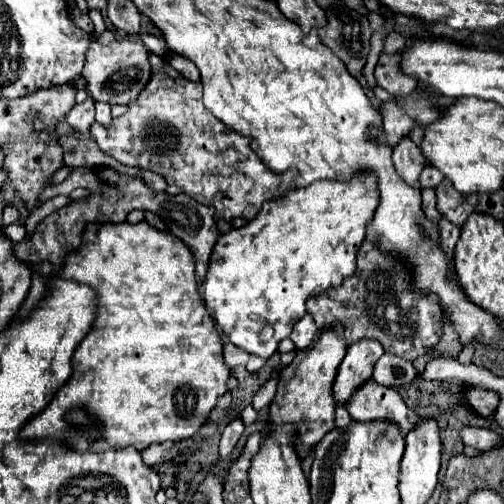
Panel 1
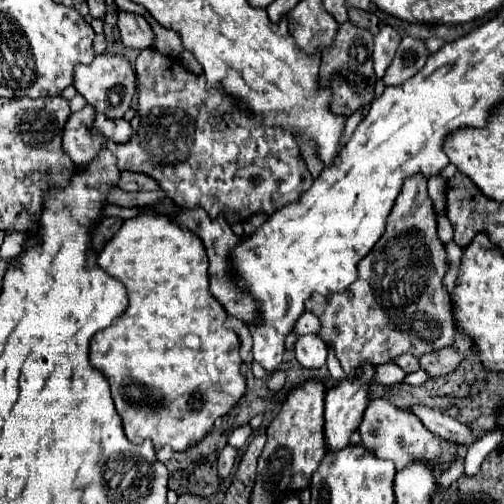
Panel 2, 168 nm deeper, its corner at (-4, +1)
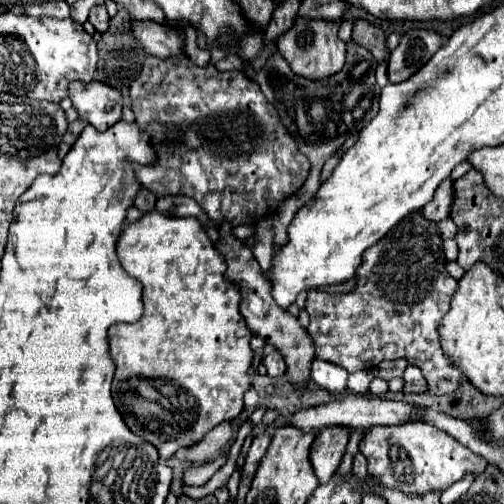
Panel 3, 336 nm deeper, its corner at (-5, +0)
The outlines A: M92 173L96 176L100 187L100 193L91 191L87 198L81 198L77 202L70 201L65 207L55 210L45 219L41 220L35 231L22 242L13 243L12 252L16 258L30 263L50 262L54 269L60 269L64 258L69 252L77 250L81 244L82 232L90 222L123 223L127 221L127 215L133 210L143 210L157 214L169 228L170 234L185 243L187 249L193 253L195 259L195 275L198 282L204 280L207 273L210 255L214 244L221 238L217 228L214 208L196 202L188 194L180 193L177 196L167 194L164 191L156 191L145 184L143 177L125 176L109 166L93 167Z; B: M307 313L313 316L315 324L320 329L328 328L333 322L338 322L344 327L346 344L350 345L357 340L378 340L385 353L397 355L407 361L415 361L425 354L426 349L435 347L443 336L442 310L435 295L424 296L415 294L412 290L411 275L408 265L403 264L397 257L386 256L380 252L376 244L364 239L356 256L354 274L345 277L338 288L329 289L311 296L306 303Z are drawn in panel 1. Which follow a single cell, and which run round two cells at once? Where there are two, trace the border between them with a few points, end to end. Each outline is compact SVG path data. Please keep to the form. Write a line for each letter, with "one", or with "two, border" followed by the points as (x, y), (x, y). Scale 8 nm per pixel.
A: one
B: one

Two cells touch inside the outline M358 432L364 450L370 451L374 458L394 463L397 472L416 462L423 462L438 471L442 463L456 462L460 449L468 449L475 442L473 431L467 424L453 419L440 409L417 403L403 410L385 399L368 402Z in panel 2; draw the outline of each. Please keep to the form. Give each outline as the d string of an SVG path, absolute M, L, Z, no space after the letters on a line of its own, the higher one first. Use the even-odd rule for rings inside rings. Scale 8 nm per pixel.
M385 399L368 402L358 432L361 438L360 445L364 447L364 450L370 451L374 458L394 463L397 472L416 462L423 462L432 470L438 471L442 463L456 462L461 449L455 441L441 439L427 430L415 415L392 405Z
M417 403L412 404L406 410L415 415L427 430L438 435L441 439L453 440L465 449L475 442L473 431L470 431L467 424L453 419L451 415L446 415L440 409Z

